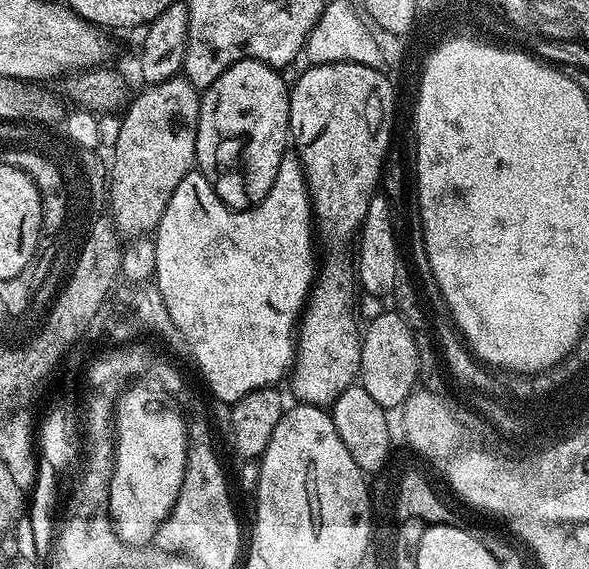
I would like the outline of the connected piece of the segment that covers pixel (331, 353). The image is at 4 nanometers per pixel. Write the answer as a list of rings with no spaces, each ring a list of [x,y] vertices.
[[[344,61],[343,63],[335,63],[334,65],[314,65],[312,67],[306,68],[306,70],[307,70],[306,73],[303,74],[302,77],[299,78],[297,82],[295,82],[295,83],[292,82],[292,85],[291,85],[291,92],[289,95],[289,131],[291,134],[292,148],[295,150],[298,160],[301,161],[301,167],[304,170],[305,183],[306,183],[306,186],[309,191],[309,199],[311,202],[311,213],[312,213],[312,216],[315,218],[315,233],[316,233],[316,236],[319,238],[319,249],[320,249],[320,252],[322,249],[322,251],[325,252],[325,254],[323,254],[322,257],[320,254],[319,272],[316,274],[315,284],[312,286],[312,289],[311,289],[311,296],[308,298],[308,300],[306,300],[304,308],[303,308],[303,312],[300,314],[300,317],[299,317],[299,328],[296,330],[296,333],[295,333],[295,356],[292,359],[291,376],[288,378],[288,381],[290,380],[289,385],[291,388],[293,388],[293,393],[295,396],[297,396],[296,400],[298,402],[300,402],[300,404],[320,405],[322,407],[329,407],[329,406],[332,406],[332,403],[335,399],[339,399],[339,395],[343,395],[343,391],[347,391],[347,387],[349,385],[354,384],[354,382],[356,382],[358,380],[358,377],[359,377],[359,374],[361,371],[361,339],[363,336],[363,329],[362,329],[361,325],[360,325],[360,327],[357,326],[357,313],[355,310],[353,310],[353,287],[354,287],[354,291],[355,291],[355,273],[354,273],[355,257],[354,257],[354,254],[351,252],[351,245],[350,245],[350,249],[349,249],[349,240],[351,240],[352,237],[354,240],[354,238],[356,238],[358,236],[359,230],[361,228],[361,224],[363,223],[363,219],[367,215],[367,207],[369,206],[369,204],[371,203],[371,199],[378,192],[378,189],[379,189],[379,182],[380,182],[380,180],[382,178],[382,174],[383,174],[383,167],[381,167],[381,164],[384,163],[385,152],[387,152],[389,149],[389,108],[391,108],[393,105],[393,101],[392,101],[393,89],[391,86],[389,86],[388,79],[384,77],[384,76],[386,76],[386,74],[384,72],[382,72],[382,70],[372,69],[371,67],[367,67],[366,65],[353,65],[349,61]]]

